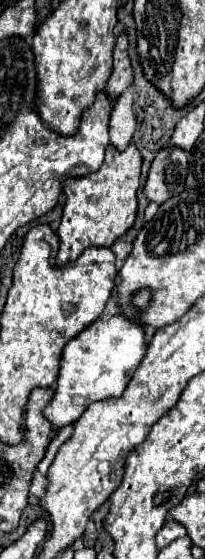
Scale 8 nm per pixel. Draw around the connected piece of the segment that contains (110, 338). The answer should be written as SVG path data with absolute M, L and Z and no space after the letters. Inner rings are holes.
M119 311L111 319L97 319L89 327L85 327L85 331L81 331L65 345L55 397L51 405L43 411L45 417L51 419L53 429L57 431L65 425L75 423L93 401L119 397L139 363L143 361L145 353L145 325L139 317L129 319L125 313Z

